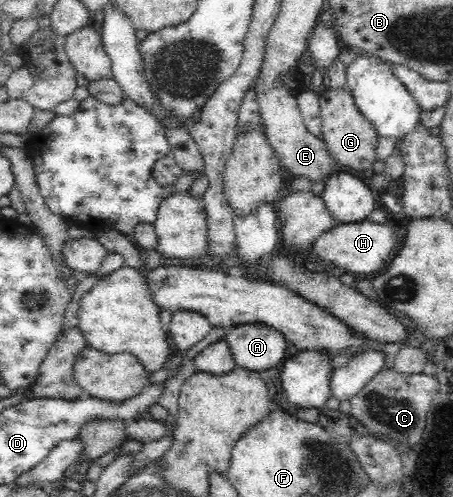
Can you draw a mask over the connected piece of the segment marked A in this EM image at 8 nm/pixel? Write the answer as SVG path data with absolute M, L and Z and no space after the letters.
M263 323L239 324L223 339L237 368L261 372L274 369L286 360L287 341L277 330Z

